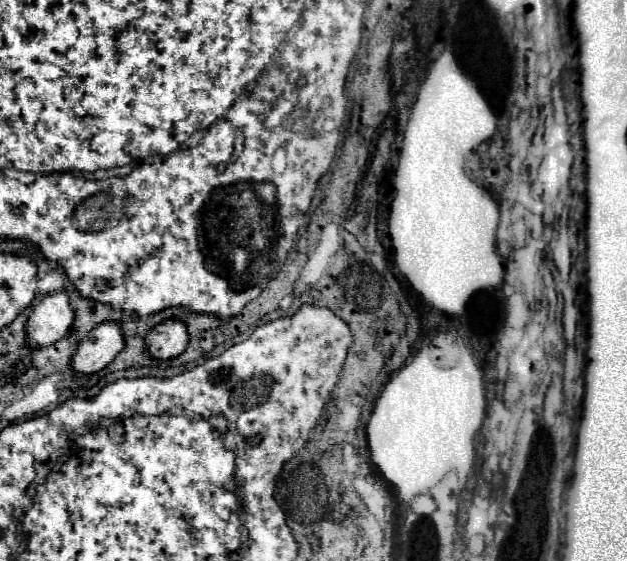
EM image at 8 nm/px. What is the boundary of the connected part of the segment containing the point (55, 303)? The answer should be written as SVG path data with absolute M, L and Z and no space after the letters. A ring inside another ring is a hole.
M57 291L43 297L33 307L29 323L25 325L29 335L29 347L53 345L57 339L65 337L65 333L73 325L73 319L75 311L65 291Z

